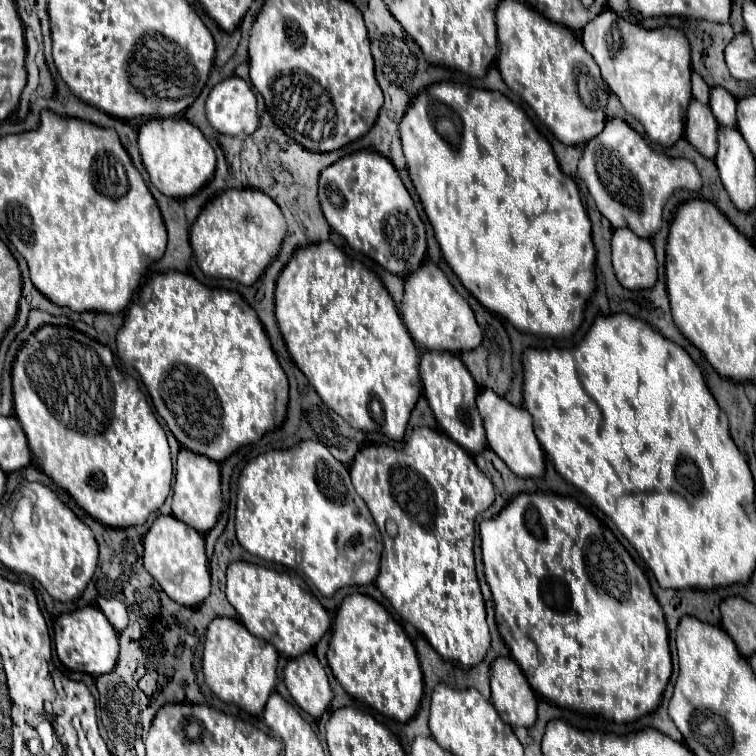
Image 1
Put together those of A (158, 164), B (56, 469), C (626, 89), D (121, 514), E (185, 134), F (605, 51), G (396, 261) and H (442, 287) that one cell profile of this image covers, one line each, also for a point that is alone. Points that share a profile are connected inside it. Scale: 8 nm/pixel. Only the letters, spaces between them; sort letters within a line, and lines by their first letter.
A E
B D
C F
G
H

